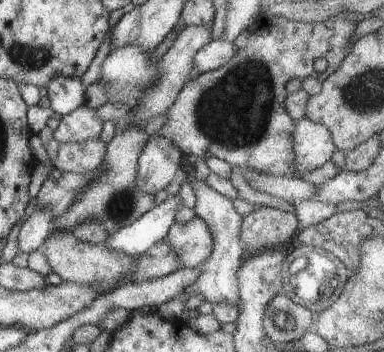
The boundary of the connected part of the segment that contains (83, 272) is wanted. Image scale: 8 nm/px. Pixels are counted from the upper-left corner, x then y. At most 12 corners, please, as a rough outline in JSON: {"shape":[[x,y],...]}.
{"shape":[[51,231],[38,249],[65,282],[98,296],[122,285],[141,255]]}

